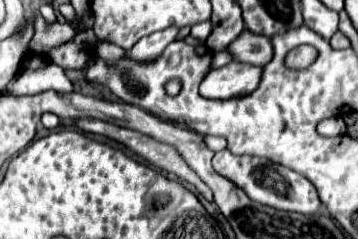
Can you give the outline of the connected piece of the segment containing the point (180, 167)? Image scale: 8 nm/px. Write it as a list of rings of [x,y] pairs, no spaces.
[[[81,118],[77,120],[77,126],[83,130],[83,132],[91,132],[91,134],[101,134],[101,136],[107,136],[119,144],[125,144],[127,148],[131,148],[135,154],[143,156],[147,162],[151,162],[153,166],[161,168],[161,170],[167,170],[167,172],[173,172],[179,180],[191,184],[205,200],[213,198],[209,188],[201,182],[201,178],[185,164],[185,160],[177,154],[177,150],[173,150],[173,146],[167,146],[163,142],[157,142],[141,132],[135,132],[135,130],[125,130],[125,128],[119,128],[115,124],[109,124],[109,122],[101,122],[101,120],[93,120],[93,118]]]

